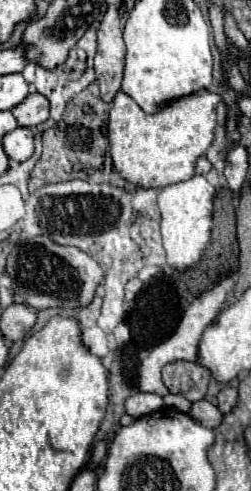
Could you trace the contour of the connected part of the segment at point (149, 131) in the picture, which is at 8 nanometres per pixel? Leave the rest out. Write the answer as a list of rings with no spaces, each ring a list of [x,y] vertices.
[[[120,91],[112,103],[108,123],[110,155],[116,171],[136,187],[166,187],[190,179],[198,157],[214,141],[216,105],[220,101],[220,95],[200,91],[168,103],[156,115],[146,115],[132,97]]]

